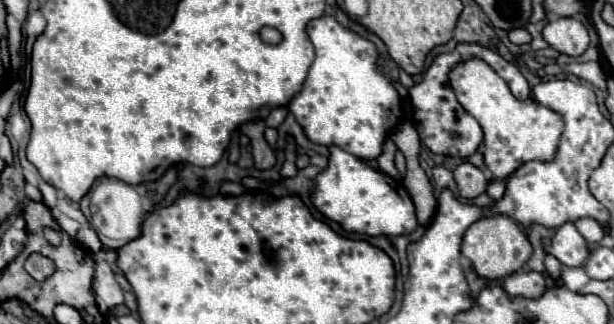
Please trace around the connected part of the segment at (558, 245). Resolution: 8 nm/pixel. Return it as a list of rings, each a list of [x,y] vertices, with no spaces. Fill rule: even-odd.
[[[574,223],[562,225],[552,237],[552,243],[546,247],[546,251],[556,255],[558,261],[568,267],[580,267],[588,257],[586,239],[576,231]]]

